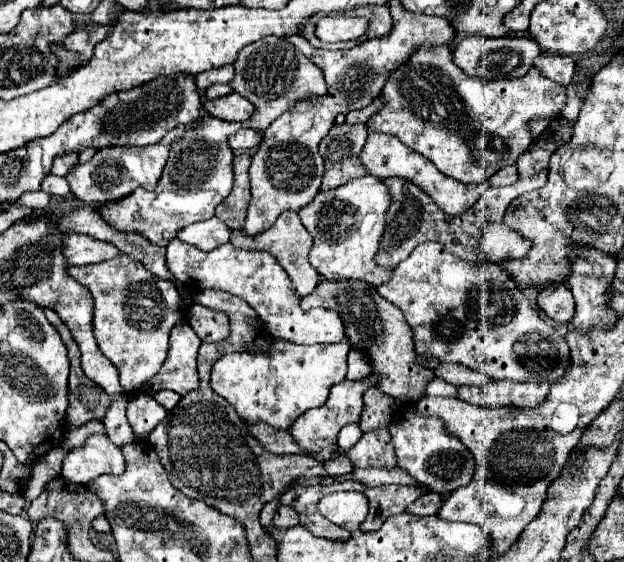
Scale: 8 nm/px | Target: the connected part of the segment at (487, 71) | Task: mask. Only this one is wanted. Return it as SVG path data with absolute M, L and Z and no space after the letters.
M467 36L453 50L455 64L469 76L477 76L481 80L501 80L501 78L519 78L529 72L535 56L541 54L541 48L531 38L481 38Z

